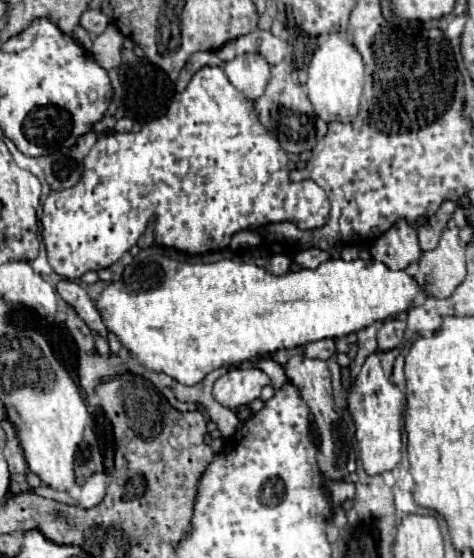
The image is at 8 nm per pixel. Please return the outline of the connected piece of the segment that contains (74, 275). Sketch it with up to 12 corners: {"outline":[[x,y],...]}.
{"outline":[[218,66],[100,134],[42,240],[78,280],[156,244],[324,226],[326,192]]}

